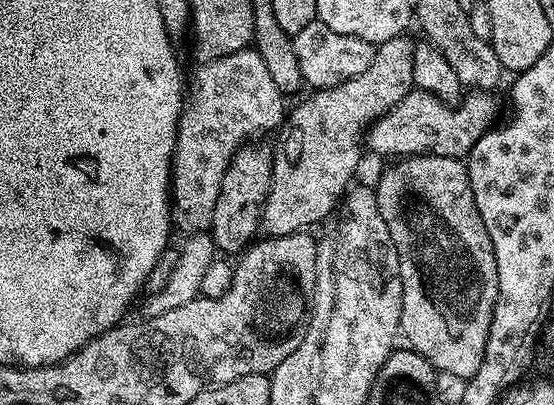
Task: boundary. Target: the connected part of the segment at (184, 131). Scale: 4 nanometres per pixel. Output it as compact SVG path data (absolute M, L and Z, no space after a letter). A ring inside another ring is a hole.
M246 46L238 53L209 59L199 64L196 84L191 84L180 124L176 130L176 152L172 155L170 210L172 222L184 233L209 230L222 189L223 175L236 152L251 135L279 128L286 118L285 96L274 85L270 69L259 51Z

